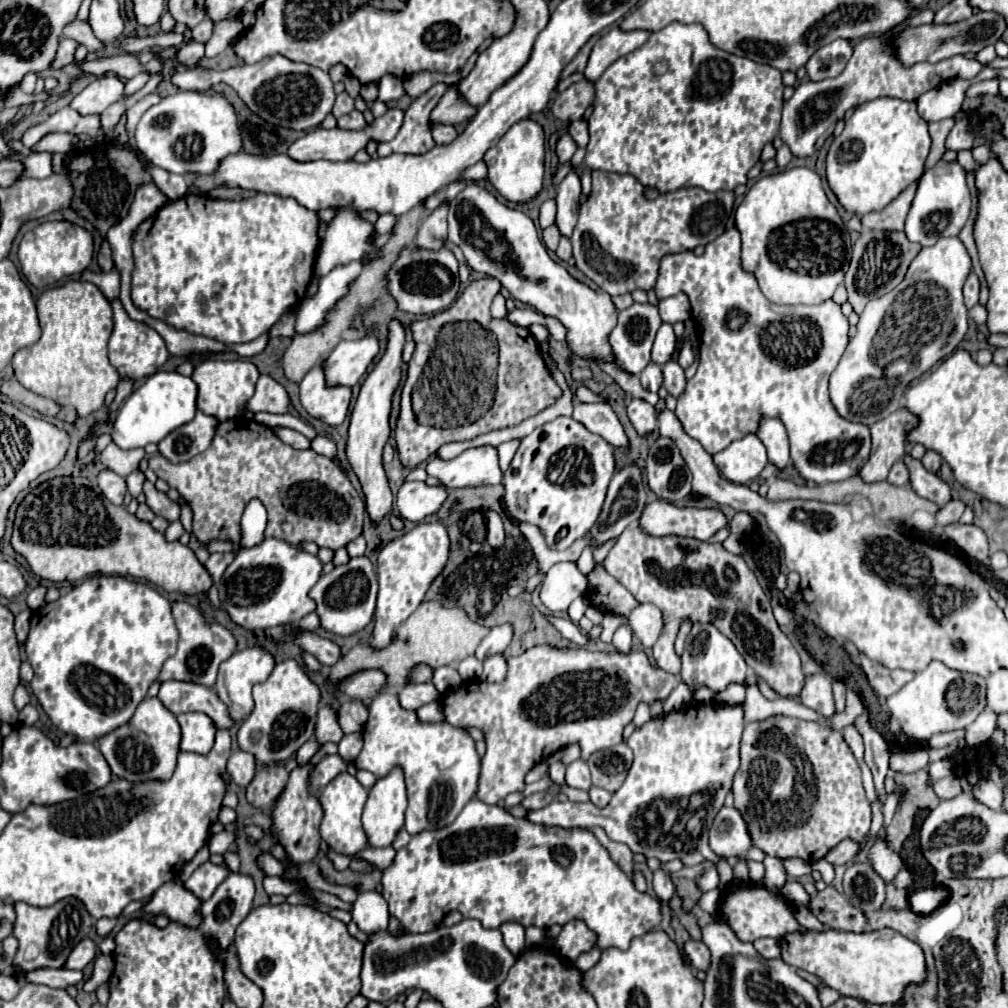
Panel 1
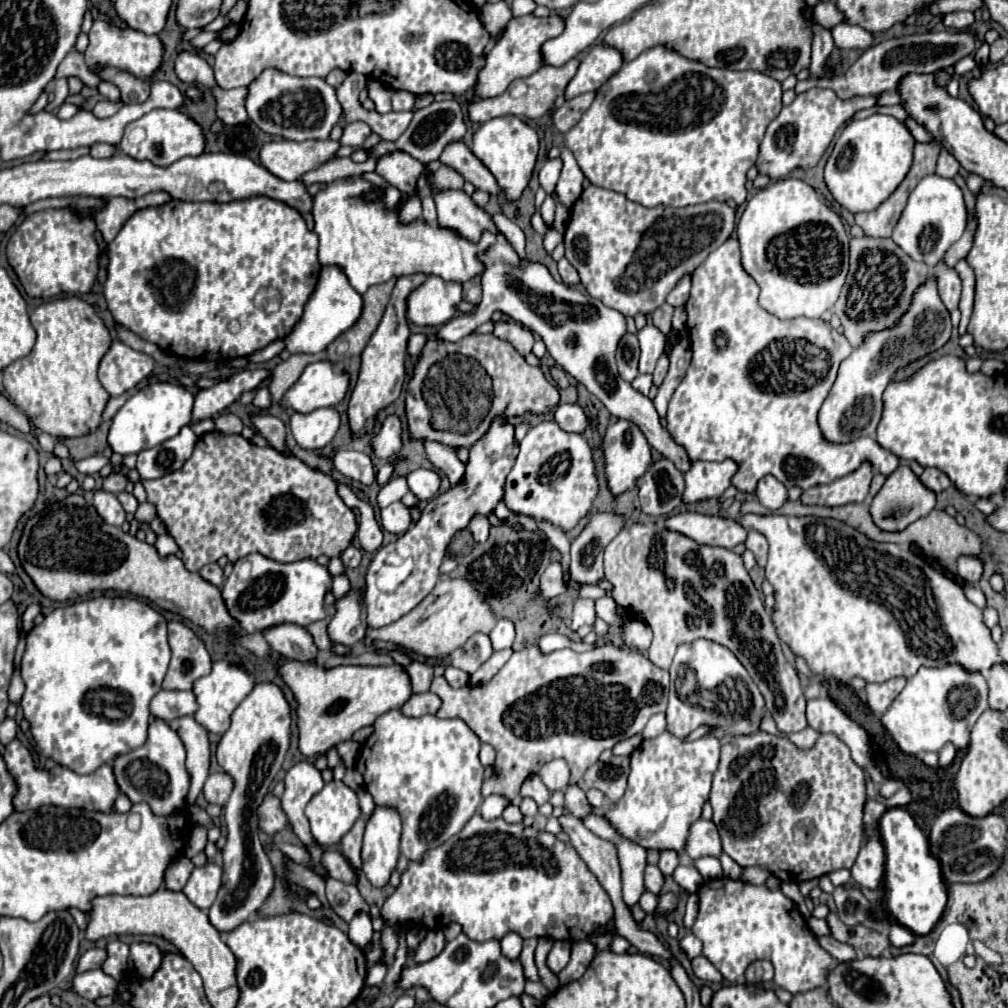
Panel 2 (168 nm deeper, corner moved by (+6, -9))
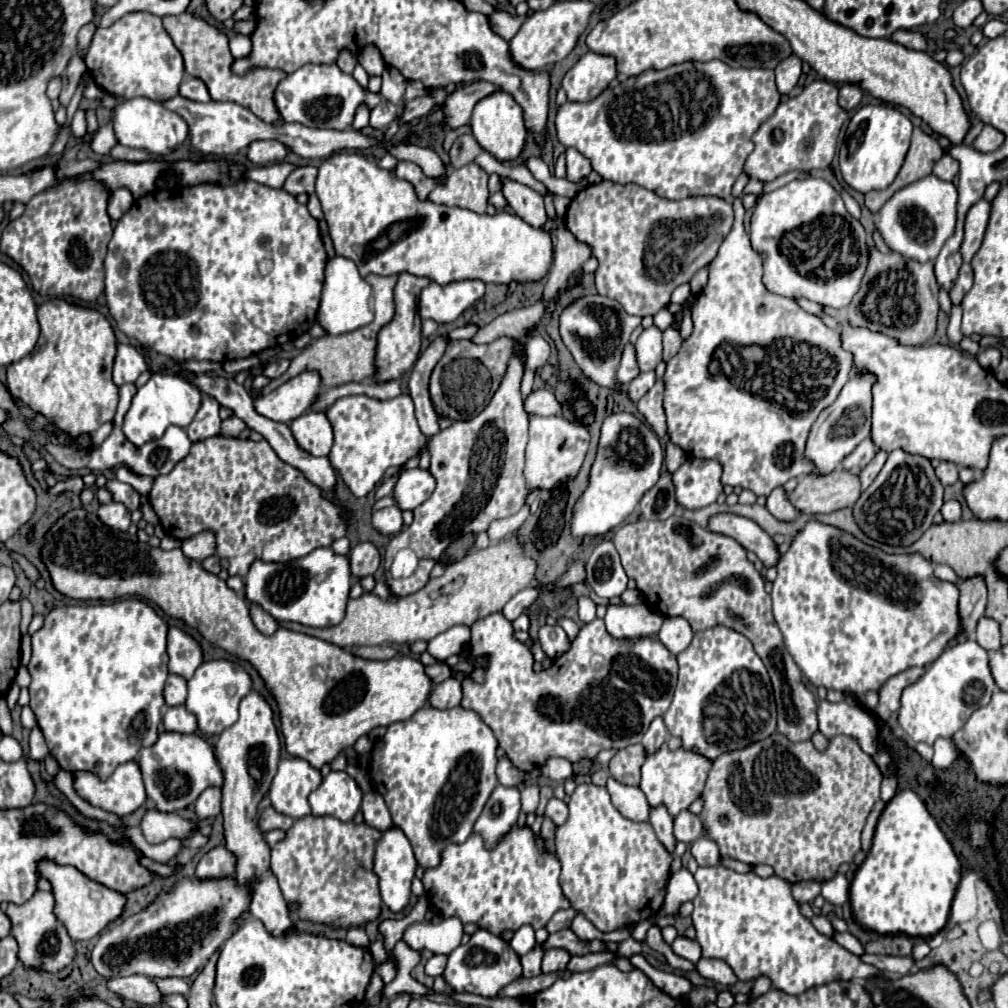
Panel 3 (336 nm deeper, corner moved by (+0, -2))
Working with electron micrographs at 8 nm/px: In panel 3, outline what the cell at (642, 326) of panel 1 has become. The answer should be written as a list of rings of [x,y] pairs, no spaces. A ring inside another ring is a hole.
[[[628,344],[624,348],[624,354],[622,354],[622,360],[620,360],[620,366],[618,366],[618,372],[616,372],[616,378],[620,384],[630,384],[636,376],[640,374],[638,370],[638,364],[636,364],[636,352],[634,352],[634,346]]]

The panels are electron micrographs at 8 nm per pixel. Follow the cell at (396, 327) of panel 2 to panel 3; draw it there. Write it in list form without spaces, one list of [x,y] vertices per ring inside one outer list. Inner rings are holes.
[[[408,272],[398,276],[398,284],[394,288],[394,302],[396,302],[396,314],[390,324],[386,324],[380,334],[378,334],[378,348],[376,348],[376,380],[394,380],[402,378],[404,372],[408,372],[418,354],[420,354],[420,344],[422,344],[422,324],[420,324],[420,314],[418,314],[418,296],[422,288],[430,284],[428,278],[418,278]]]

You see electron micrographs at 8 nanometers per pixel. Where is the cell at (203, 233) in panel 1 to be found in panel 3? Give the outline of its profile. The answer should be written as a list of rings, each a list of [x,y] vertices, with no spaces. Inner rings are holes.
[[[236,182],[230,186],[222,184],[198,184],[198,186],[174,186],[164,190],[152,190],[142,198],[134,200],[132,208],[118,220],[114,228],[114,236],[108,244],[108,252],[104,258],[104,282],[106,282],[106,302],[112,318],[118,328],[128,336],[138,340],[142,346],[170,356],[174,362],[180,360],[210,360],[210,362],[226,362],[240,360],[260,350],[282,346],[304,334],[316,322],[316,312],[320,306],[320,292],[324,284],[324,266],[326,252],[318,232],[318,222],[310,216],[308,208],[298,204],[292,194],[286,190],[274,190],[262,186],[258,182]]]

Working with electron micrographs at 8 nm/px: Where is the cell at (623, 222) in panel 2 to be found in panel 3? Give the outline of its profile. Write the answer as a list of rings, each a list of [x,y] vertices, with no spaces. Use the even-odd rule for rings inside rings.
[[[602,180],[600,184],[590,184],[590,186],[586,186],[584,190],[580,190],[580,192],[576,194],[576,198],[570,202],[568,212],[566,212],[566,226],[568,226],[568,230],[570,230],[580,242],[590,244],[594,256],[596,256],[598,262],[600,262],[600,266],[598,266],[598,270],[596,270],[596,288],[598,288],[598,294],[620,302],[620,304],[624,306],[624,310],[626,310],[628,314],[634,314],[634,316],[648,316],[648,314],[652,316],[652,314],[656,314],[660,308],[664,308],[664,306],[670,302],[670,294],[672,294],[672,290],[674,290],[676,286],[690,282],[690,278],[692,278],[700,268],[708,266],[708,264],[714,260],[714,256],[716,256],[716,252],[718,252],[722,240],[728,236],[728,232],[730,232],[730,228],[732,228],[732,222],[734,222],[732,204],[726,202],[726,200],[722,200],[722,198],[716,198],[716,196],[700,196],[700,198],[686,198],[686,200],[674,202],[674,200],[666,200],[666,198],[656,196],[652,190],[644,190],[642,186],[636,186],[636,184],[616,184],[616,182],[608,182],[608,180]]]

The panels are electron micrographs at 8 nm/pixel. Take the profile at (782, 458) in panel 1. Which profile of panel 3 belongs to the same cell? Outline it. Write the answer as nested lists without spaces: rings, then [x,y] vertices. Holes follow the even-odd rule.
[[[784,488],[772,490],[766,502],[766,508],[776,520],[782,520],[782,522],[794,522],[798,518],[798,510],[788,502]]]

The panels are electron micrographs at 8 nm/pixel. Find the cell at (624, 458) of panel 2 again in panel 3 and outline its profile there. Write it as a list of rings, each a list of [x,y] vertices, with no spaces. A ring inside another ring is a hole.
[[[610,414],[602,424],[596,460],[590,470],[588,488],[572,510],[572,536],[600,536],[620,526],[638,506],[640,498],[658,482],[664,464],[662,446],[654,430],[634,414]]]

